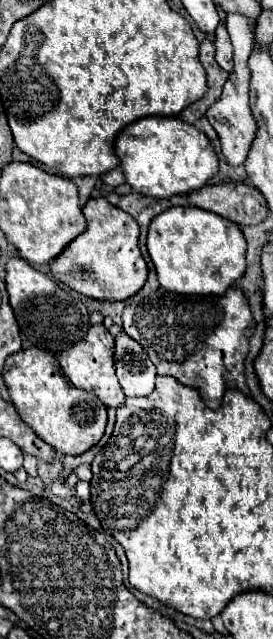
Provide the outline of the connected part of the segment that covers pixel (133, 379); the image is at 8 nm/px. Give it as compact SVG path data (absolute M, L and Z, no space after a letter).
M120 332L114 346L114 368L126 396L148 396L154 390L156 366L150 362L144 348Z

